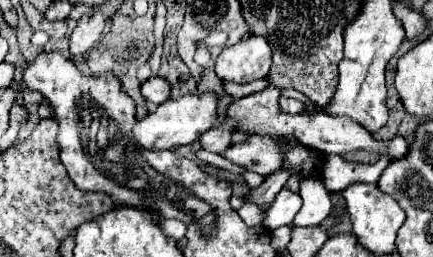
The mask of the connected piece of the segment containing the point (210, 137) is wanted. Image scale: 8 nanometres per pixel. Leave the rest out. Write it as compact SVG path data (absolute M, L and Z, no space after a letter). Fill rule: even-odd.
M222 122L220 126L210 128L210 132L204 132L198 138L198 142L204 150L214 152L214 154L222 154L230 146L230 136L232 136L234 128L236 128L234 122Z

